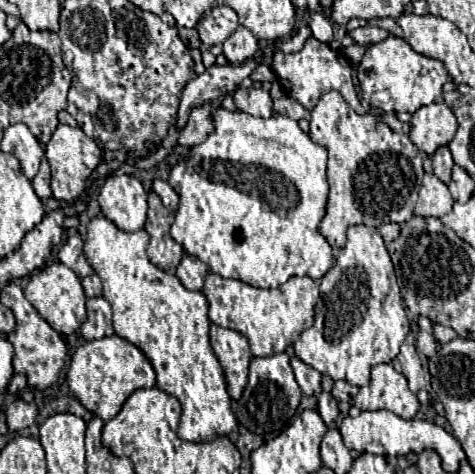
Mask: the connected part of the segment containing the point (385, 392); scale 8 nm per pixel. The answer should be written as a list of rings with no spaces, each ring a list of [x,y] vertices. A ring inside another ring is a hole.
[[[378,364],[372,368],[368,386],[362,386],[354,406],[360,410],[390,410],[392,414],[410,420],[416,416],[420,402],[410,392],[406,378],[394,370],[392,364]]]

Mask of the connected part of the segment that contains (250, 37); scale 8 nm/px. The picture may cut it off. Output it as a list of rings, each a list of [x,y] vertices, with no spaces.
[[[238,26],[236,32],[224,42],[222,48],[224,48],[224,56],[230,64],[244,64],[258,52],[258,40],[254,38],[254,34],[248,28]]]

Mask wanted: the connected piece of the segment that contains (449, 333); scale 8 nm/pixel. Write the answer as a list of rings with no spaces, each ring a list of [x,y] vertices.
[[[434,324],[434,338],[440,342],[440,344],[446,344],[446,342],[450,342],[450,340],[454,340],[458,334],[452,330],[452,328],[448,328],[448,326],[440,326],[440,324]]]

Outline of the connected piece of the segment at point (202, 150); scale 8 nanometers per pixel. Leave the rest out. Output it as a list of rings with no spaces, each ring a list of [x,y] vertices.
[[[222,106],[214,114],[214,132],[198,146],[190,150],[190,156],[182,162],[178,162],[172,172],[170,172],[170,186],[176,190],[180,196],[180,206],[176,210],[174,224],[170,228],[170,236],[182,246],[190,256],[200,258],[204,264],[210,266],[214,274],[220,274],[224,278],[236,278],[242,280],[250,286],[256,288],[278,288],[292,276],[308,276],[312,280],[320,280],[332,266],[334,266],[334,256],[332,256],[332,246],[326,242],[326,238],[318,232],[318,224],[326,214],[326,200],[328,200],[328,180],[326,180],[326,148],[314,144],[308,134],[304,134],[298,126],[296,120],[274,114],[272,118],[254,118],[250,114],[244,114],[240,110],[228,112]]]

